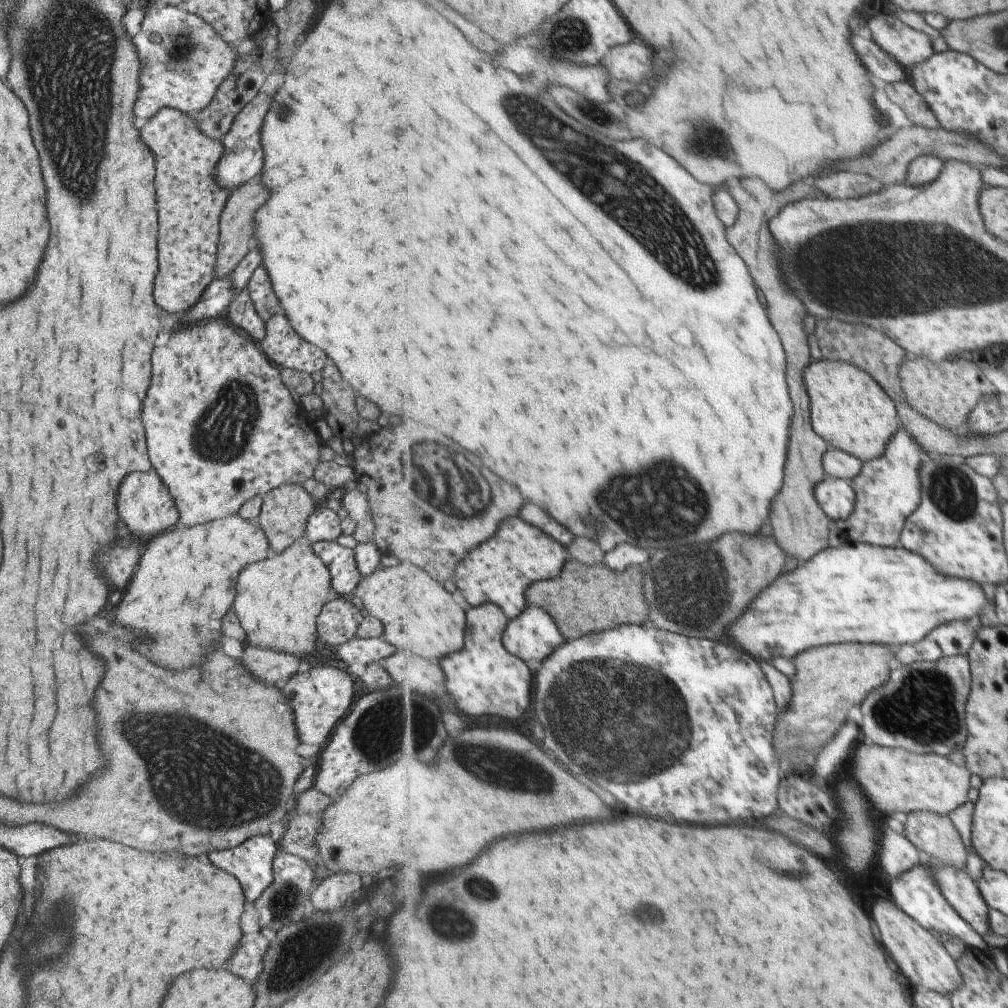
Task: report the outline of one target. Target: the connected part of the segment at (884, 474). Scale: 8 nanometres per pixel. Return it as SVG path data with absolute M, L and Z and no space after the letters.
M901 428L880 458L863 464L861 473L852 480L857 496L855 512L849 520L836 523L846 531L851 542L865 542L881 548L900 546L901 536L909 516L921 504L921 466L924 453L921 444Z

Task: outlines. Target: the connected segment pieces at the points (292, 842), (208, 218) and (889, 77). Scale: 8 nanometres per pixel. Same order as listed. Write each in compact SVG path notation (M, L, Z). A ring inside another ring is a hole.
M296 812L289 817L280 843L280 850L310 862L317 860L317 844L315 836L321 828L320 815L307 816L303 812Z
M161 108L139 130L139 138L155 158L155 204L157 204L157 276L153 284L153 300L165 312L183 314L189 310L214 278L219 220L229 191L219 188L213 179L214 167L223 153L219 140L211 140L201 132L190 115L176 109Z
M857 28L851 38L853 38L851 40L853 48L857 50L863 66L869 70L873 80L877 76L877 80L883 80L887 84L905 81L905 72L903 71L905 68L891 54L883 52L877 46L869 28L861 28L861 30Z

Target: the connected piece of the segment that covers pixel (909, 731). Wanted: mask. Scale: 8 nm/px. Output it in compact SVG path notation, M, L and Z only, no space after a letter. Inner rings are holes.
M945 656L939 661L920 661L909 666L896 665L887 686L877 688L861 705L863 724L860 732L870 744L881 746L901 746L913 752L951 756L953 752L963 752L969 726L966 707L970 701L972 688L972 670L968 656Z

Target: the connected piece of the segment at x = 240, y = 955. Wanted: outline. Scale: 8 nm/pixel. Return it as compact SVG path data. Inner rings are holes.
M259 931L241 934L241 942L235 948L235 954L231 956L229 962L229 972L247 982L253 982L261 972L261 960L265 955L267 944L267 940Z

